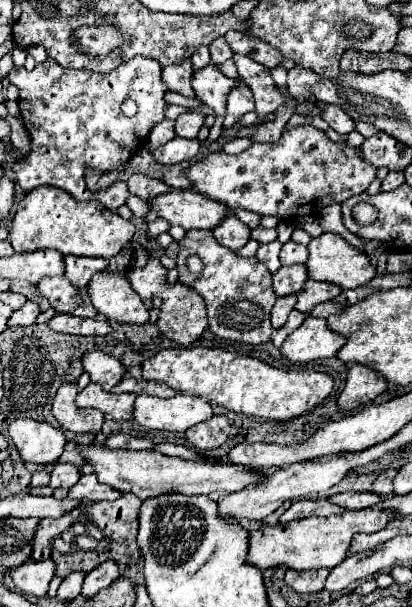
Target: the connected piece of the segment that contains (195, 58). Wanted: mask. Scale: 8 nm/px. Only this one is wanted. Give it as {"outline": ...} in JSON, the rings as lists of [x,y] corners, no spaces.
{"outline":[[[200,47],[200,49],[190,57],[190,61],[192,61],[194,71],[202,69],[204,65],[210,65],[210,53],[208,53],[208,47]]]}

